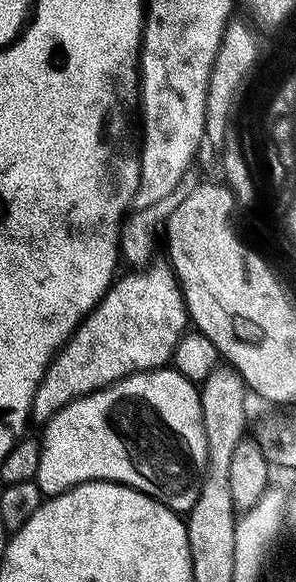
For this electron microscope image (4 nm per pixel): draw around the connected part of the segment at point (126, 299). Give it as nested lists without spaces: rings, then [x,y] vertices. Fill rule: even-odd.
[[[154,261],[129,273],[115,278],[104,298],[51,359],[30,406],[30,418],[35,424],[44,425],[72,401],[110,387],[137,371],[165,368],[173,360],[176,345],[188,330],[186,299],[177,272],[169,262]]]

